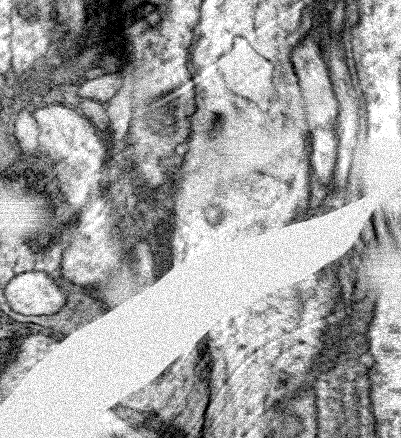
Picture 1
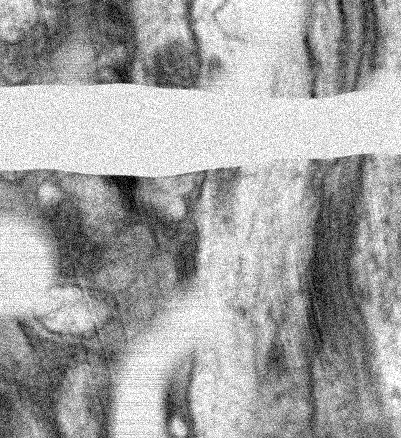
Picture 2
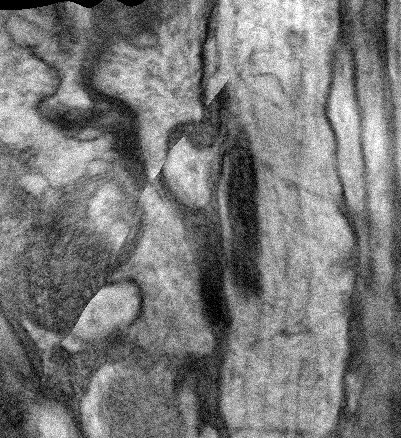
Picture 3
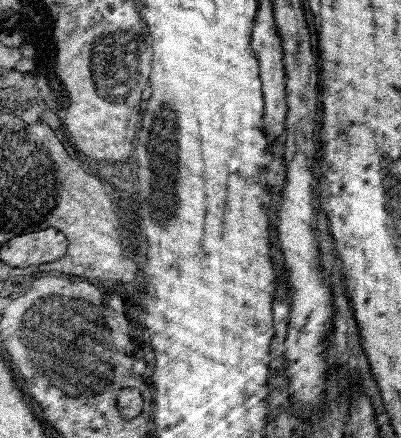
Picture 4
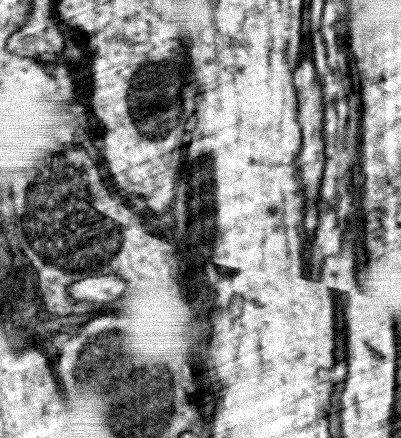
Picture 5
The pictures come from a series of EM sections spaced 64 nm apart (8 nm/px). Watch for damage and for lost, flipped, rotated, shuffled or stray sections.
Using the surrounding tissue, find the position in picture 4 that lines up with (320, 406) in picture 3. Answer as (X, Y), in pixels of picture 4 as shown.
(247, 334)

